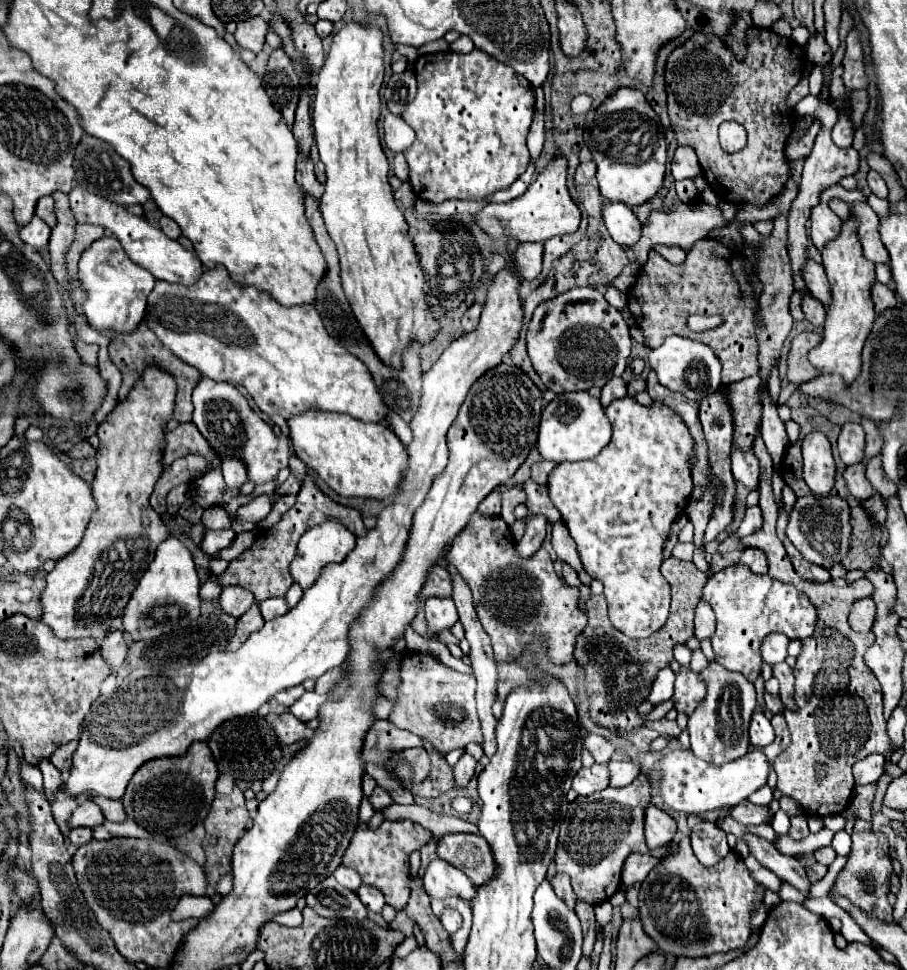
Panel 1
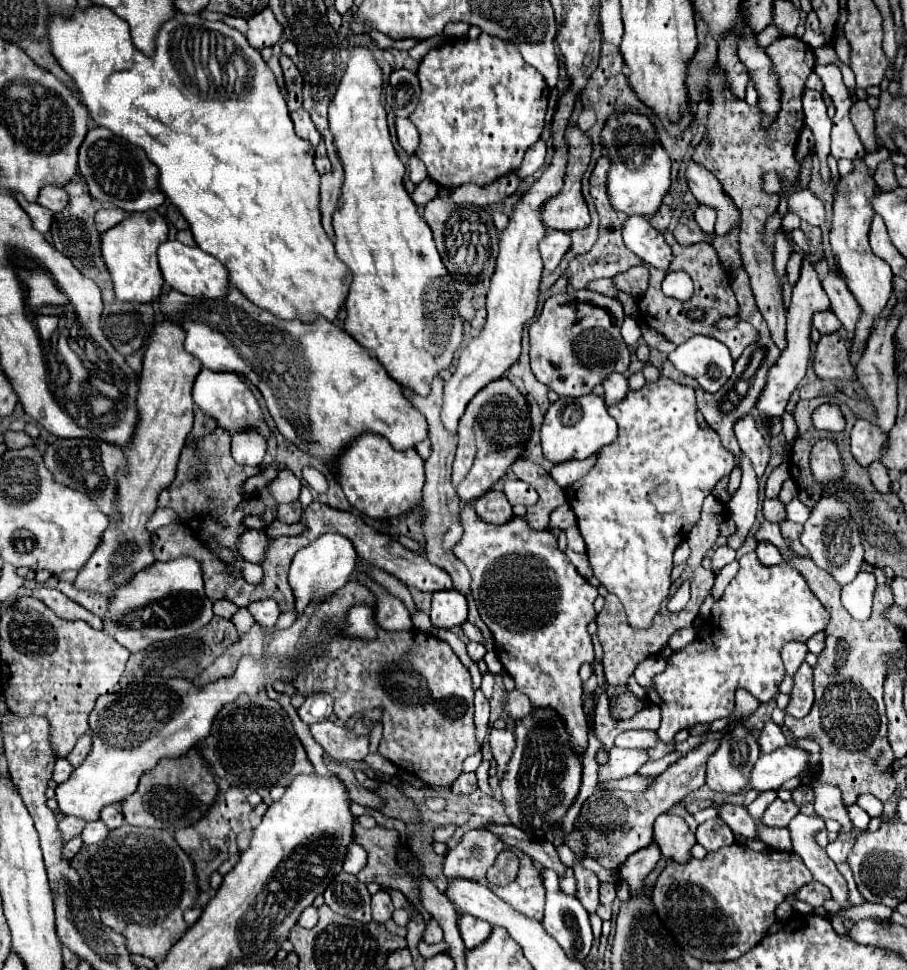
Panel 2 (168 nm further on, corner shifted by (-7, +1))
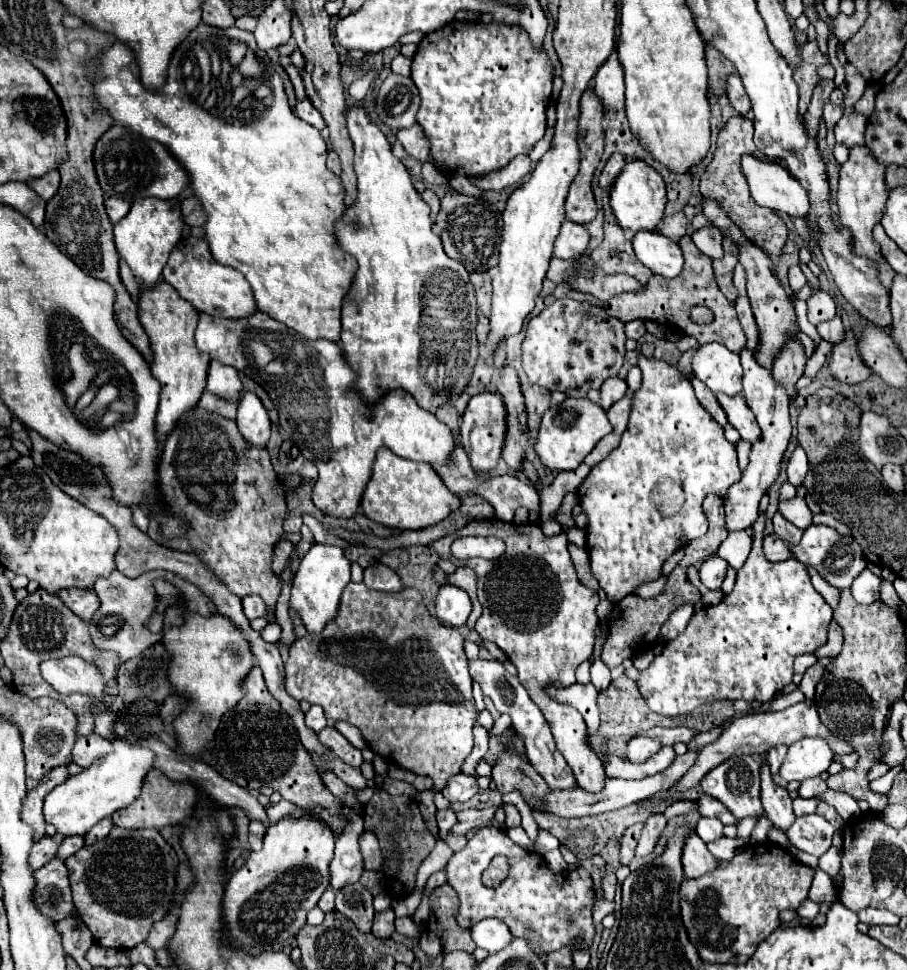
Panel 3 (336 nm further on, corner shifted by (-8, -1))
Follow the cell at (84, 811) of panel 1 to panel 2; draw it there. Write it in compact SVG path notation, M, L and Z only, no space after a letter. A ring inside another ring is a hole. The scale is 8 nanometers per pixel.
M73 816L61 818L61 822L59 822L59 834L61 834L61 840L63 840L63 842L69 842L71 838L79 836L79 832L81 832L83 828L85 828L83 820L75 820Z

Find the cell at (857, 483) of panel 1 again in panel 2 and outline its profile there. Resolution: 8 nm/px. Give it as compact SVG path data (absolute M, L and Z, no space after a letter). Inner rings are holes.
M873 462L869 466L869 474L871 474L871 480L877 488L877 492L889 492L891 490L891 480L889 480L889 470L883 462Z

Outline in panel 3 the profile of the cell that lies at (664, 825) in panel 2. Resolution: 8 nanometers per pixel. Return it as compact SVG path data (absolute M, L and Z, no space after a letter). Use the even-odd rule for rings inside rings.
M690 834L682 848L682 868L686 878L700 878L716 868L716 858L708 852L706 844L698 838L698 834Z

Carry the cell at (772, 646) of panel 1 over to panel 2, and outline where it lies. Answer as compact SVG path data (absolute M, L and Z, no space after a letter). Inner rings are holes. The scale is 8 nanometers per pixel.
M787 642L781 650L781 656L783 656L783 664L785 664L785 670L789 676L795 676L795 672L799 670L799 666L803 664L805 656L807 656L807 646L803 642Z

